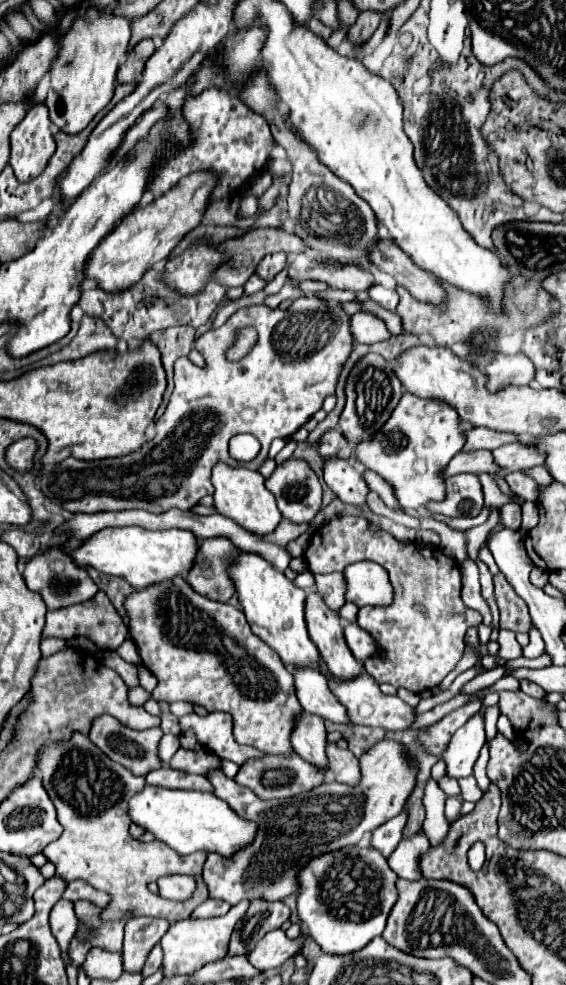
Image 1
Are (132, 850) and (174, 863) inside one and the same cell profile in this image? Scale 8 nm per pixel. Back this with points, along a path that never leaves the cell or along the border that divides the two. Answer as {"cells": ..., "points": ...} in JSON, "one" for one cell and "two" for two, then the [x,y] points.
{"cells":"one","points":[[155,855]]}

